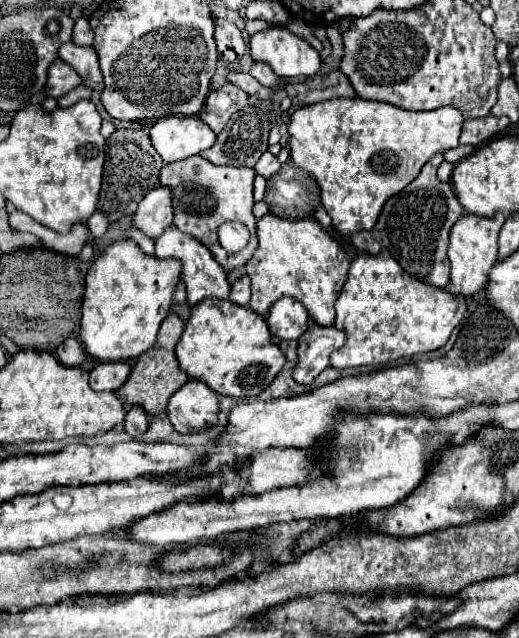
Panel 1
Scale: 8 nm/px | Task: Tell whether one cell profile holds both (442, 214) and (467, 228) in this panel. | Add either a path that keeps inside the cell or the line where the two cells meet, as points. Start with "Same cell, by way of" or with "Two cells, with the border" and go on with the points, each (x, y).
Two cells, with the border (447, 288), (451, 269), (450, 260), (447, 256), (449, 234), (453, 226), (457, 224), (458, 219), (465, 213)

